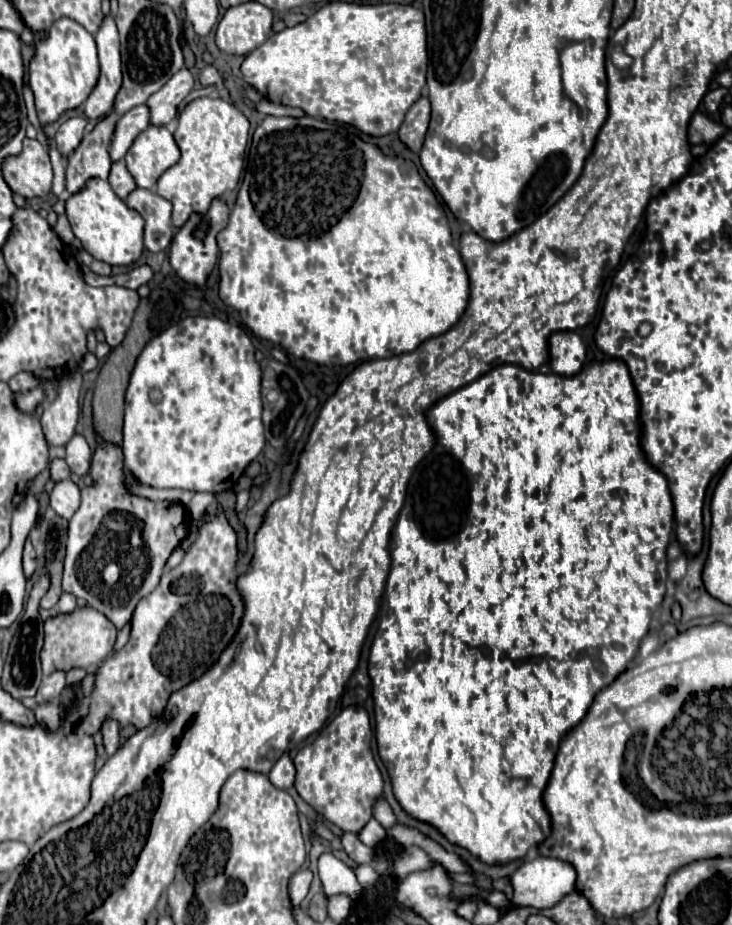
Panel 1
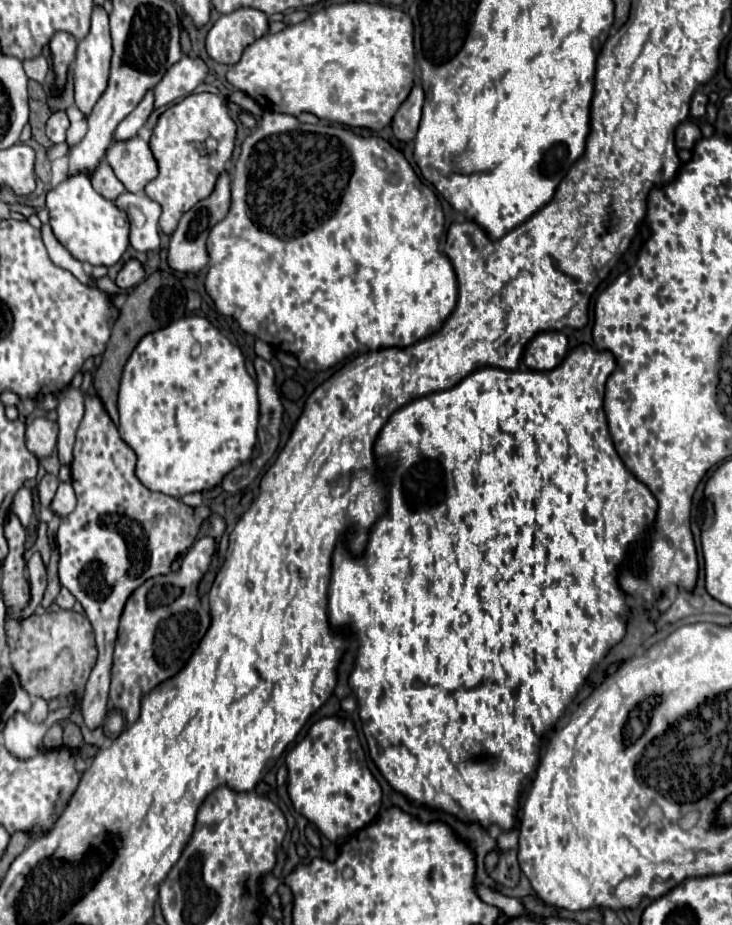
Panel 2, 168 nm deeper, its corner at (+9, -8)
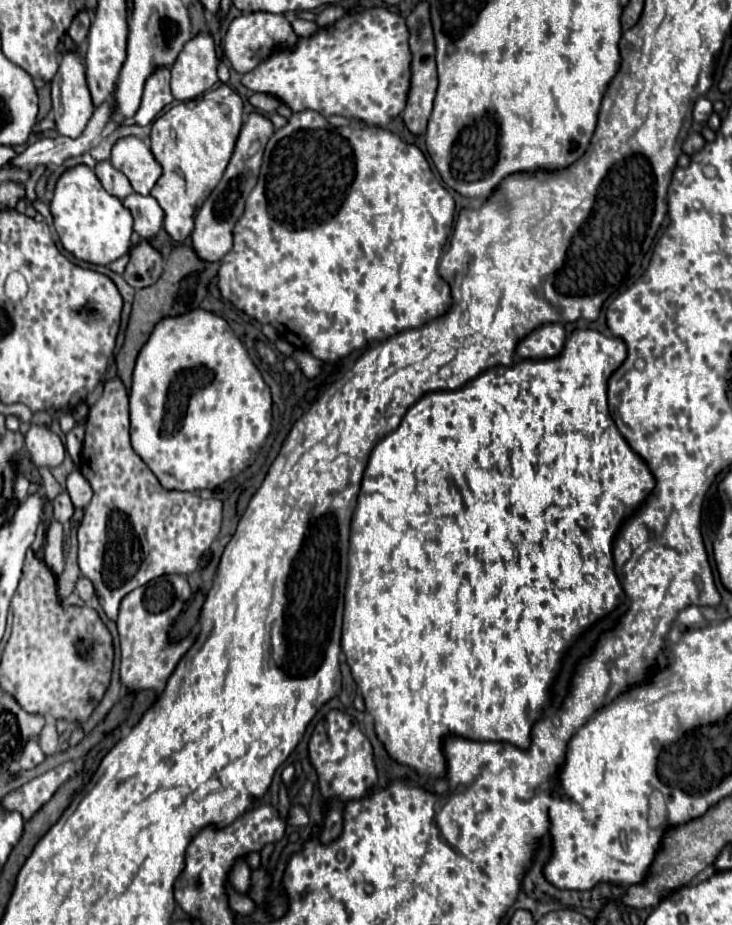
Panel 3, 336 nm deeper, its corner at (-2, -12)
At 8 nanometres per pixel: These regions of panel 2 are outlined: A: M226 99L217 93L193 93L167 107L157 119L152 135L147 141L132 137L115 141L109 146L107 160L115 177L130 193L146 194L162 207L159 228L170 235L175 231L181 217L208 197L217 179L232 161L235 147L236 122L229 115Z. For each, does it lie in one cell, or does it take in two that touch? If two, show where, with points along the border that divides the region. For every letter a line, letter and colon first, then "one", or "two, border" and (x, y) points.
A: two, border (149, 145), (156, 162), (157, 173), (144, 187), (144, 193)

